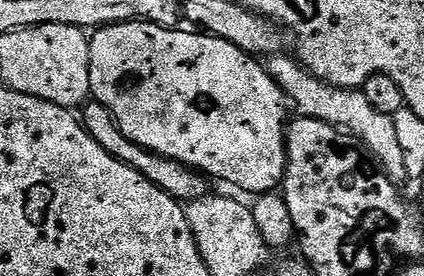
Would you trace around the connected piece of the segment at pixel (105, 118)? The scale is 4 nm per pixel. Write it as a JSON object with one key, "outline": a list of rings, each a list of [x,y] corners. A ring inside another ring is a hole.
{"outline":[[[88,102],[82,105],[81,119],[83,129],[94,138],[97,146],[101,146],[101,150],[109,150],[109,154],[113,154],[113,158],[125,162],[131,168],[136,168],[143,177],[156,184],[160,190],[172,196],[173,199],[180,202],[190,202],[200,200],[208,195],[208,181],[200,173],[192,170],[188,165],[179,164],[176,160],[170,160],[164,156],[158,156],[156,152],[151,152],[147,148],[133,143],[120,130],[119,124],[113,118],[113,114],[104,104]]]}

